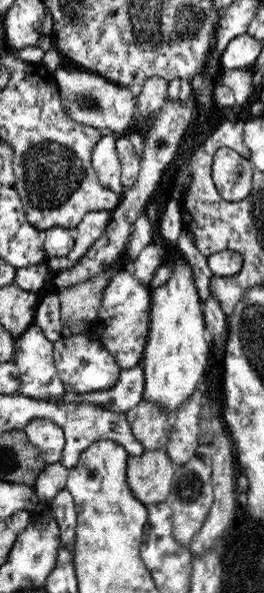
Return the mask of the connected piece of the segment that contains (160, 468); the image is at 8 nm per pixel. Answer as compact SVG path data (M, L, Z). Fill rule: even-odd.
M153 449L145 451L141 456L127 458L127 482L131 493L145 505L166 502L171 492L171 485L178 478L177 466L167 457L167 451Z

